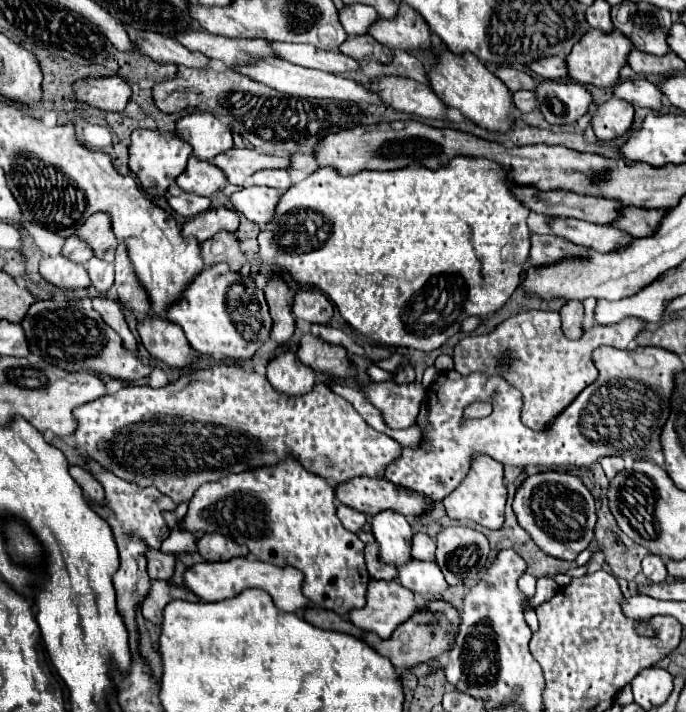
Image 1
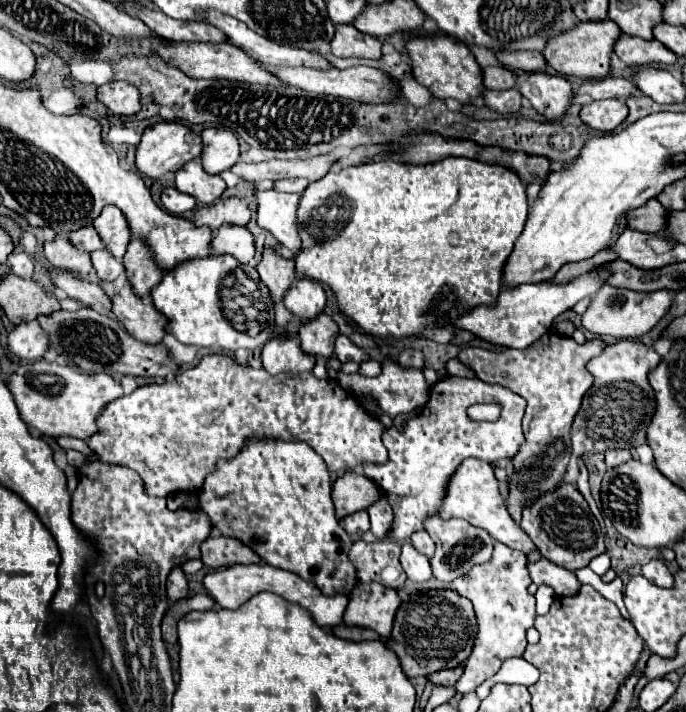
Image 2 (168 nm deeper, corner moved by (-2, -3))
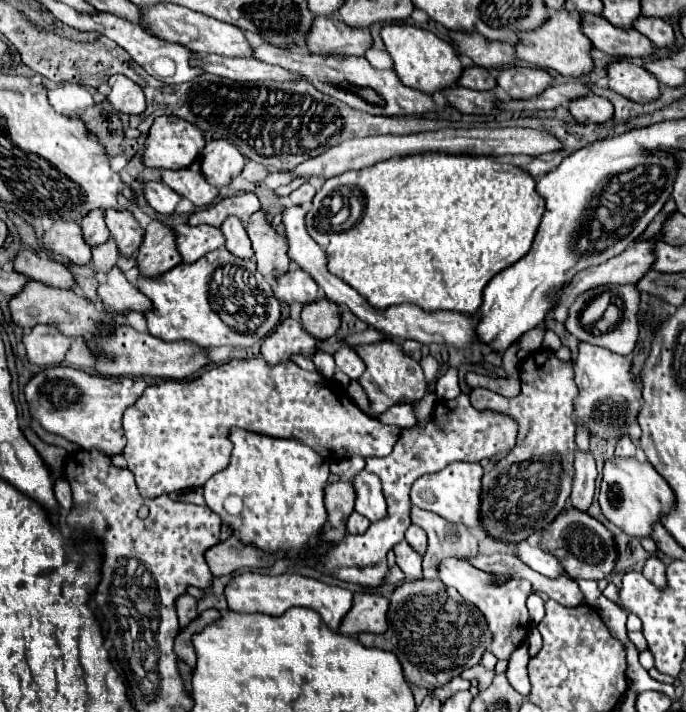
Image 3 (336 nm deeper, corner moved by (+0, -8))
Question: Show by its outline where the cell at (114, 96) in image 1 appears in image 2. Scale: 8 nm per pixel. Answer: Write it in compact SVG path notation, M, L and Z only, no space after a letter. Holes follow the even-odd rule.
M109 82L97 88L97 98L117 116L133 116L141 110L141 96L129 82Z

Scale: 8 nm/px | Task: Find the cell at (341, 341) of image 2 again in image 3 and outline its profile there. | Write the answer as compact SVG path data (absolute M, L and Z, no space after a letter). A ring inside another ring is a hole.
M343 345L341 349L337 349L333 357L335 357L337 367L339 367L349 379L357 379L357 377L365 371L365 365L363 365L361 357L357 357L357 353L355 353L351 347L347 347L347 345Z

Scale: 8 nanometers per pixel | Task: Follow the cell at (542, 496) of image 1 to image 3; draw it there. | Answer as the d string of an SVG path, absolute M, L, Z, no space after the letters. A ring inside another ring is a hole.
M565 509L549 529L543 533L541 549L547 553L553 553L559 557L561 565L565 565L565 571L571 577L581 577L581 579L595 579L601 581L605 579L617 561L617 549L615 549L615 539L613 533L593 519L587 513L573 513L573 509Z

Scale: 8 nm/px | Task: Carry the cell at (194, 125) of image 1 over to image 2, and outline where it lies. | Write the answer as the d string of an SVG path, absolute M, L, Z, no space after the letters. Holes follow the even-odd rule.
M205 128L201 140L201 164L207 174L221 174L239 160L239 142L233 132L225 128Z

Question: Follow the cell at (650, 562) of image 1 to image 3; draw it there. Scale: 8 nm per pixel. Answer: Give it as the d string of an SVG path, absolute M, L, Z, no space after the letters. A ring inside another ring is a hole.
M651 555L651 557L647 559L647 563L645 563L645 567L643 567L643 575L645 575L653 585L657 585L657 587L665 585L665 565L663 565L655 555Z

